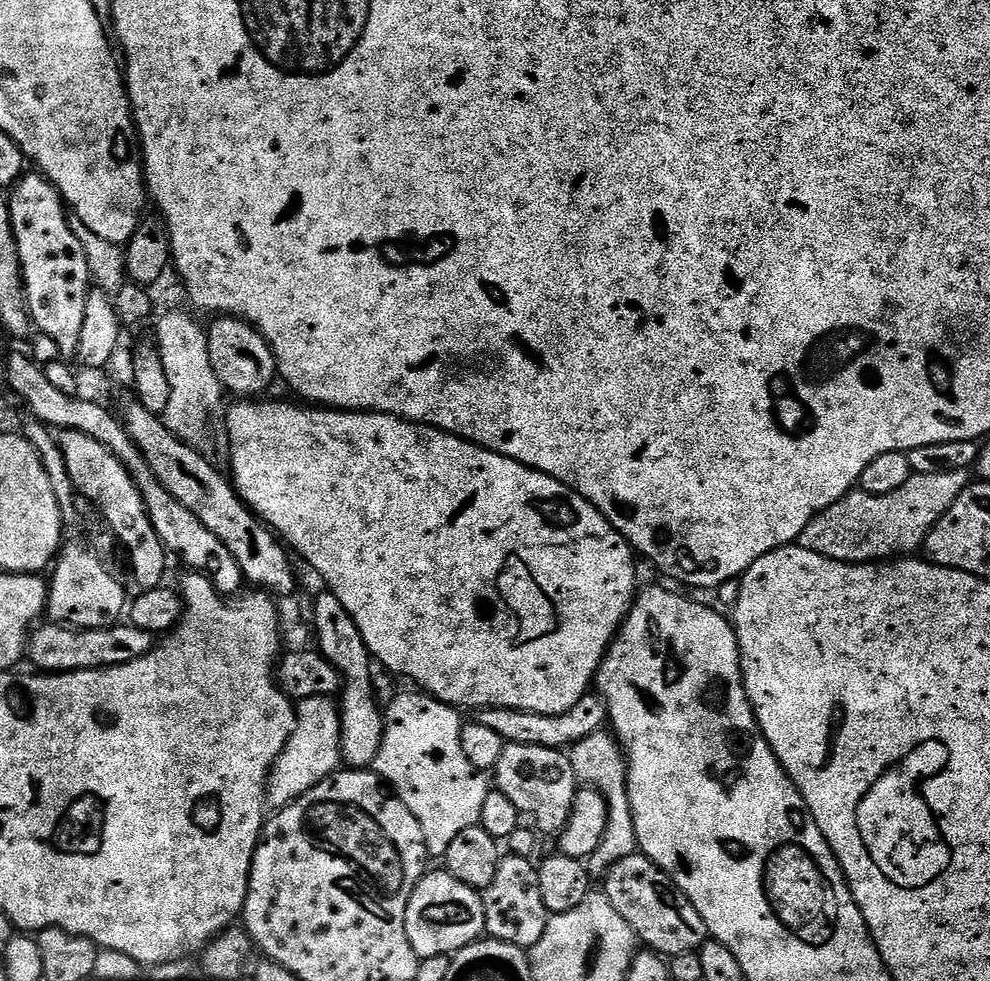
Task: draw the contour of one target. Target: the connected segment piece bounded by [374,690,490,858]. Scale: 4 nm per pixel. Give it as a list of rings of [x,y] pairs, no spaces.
[[[412,690],[416,692],[401,691],[395,698],[394,702],[390,702],[386,706],[384,712],[384,737],[382,738],[382,746],[378,750],[378,758],[374,765],[374,771],[381,780],[387,782],[392,791],[400,797],[403,804],[408,807],[410,814],[414,814],[414,818],[418,818],[418,822],[422,826],[422,834],[426,834],[426,846],[428,847],[428,855],[432,858],[442,858],[446,854],[446,850],[450,850],[450,842],[454,842],[454,838],[458,838],[458,834],[462,834],[462,830],[470,830],[477,827],[480,823],[480,815],[482,814],[482,802],[486,802],[486,794],[490,791],[490,780],[485,773],[479,772],[473,764],[466,758],[466,754],[462,751],[462,738],[460,737],[460,729],[462,727],[461,713],[453,708],[450,704],[443,704],[434,696],[425,694],[420,690]]]

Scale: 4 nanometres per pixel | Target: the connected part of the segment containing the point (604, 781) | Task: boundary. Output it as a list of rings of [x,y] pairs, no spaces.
[[[606,730],[592,733],[572,745],[568,757],[577,781],[581,785],[598,789],[607,802],[608,818],[602,842],[599,843],[598,850],[586,862],[588,872],[594,878],[602,878],[623,858],[635,855],[639,849],[633,810],[630,808],[627,757],[615,735]]]

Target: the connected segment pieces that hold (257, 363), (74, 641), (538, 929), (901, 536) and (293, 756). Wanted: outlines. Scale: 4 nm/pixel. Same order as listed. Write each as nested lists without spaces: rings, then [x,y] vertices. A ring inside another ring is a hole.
[[[217,315],[216,320],[211,325],[207,325],[208,345],[210,346],[210,366],[214,366],[214,374],[218,378],[220,387],[225,393],[236,395],[236,398],[260,398],[272,383],[277,383],[278,369],[276,366],[276,356],[272,352],[272,347],[266,342],[266,338],[258,329],[248,323],[247,320],[239,316]]]
[[[63,622],[47,623],[41,623],[31,633],[26,649],[27,659],[32,659],[40,667],[37,669],[44,674],[122,666],[142,658],[154,647],[153,633],[134,627],[131,622],[117,622],[111,628],[74,628]]]
[[[508,854],[501,859],[498,874],[488,888],[483,889],[484,930],[493,940],[501,940],[525,950],[546,934],[550,913],[542,902],[542,885],[538,882],[539,867],[531,859]]]
[[[954,470],[950,474],[913,474],[906,486],[881,496],[853,490],[809,522],[806,530],[802,530],[799,547],[847,564],[907,557],[923,545],[930,530],[944,517],[946,510],[954,506],[958,494],[962,494],[969,483],[968,472]]]
[[[330,696],[306,698],[296,704],[296,726],[290,742],[274,762],[268,776],[268,802],[273,809],[293,804],[302,794],[314,790],[318,782],[333,776],[342,764],[342,726],[337,701]]]

